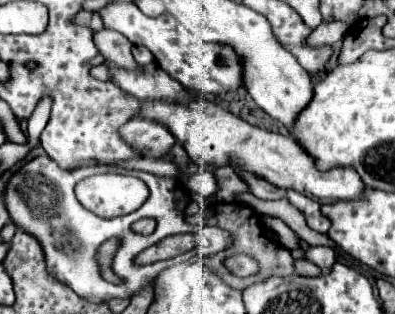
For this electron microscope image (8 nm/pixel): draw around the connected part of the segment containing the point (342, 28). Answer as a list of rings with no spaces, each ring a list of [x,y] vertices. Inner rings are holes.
[[[332,21],[332,23],[322,23],[320,27],[316,27],[308,41],[312,47],[322,47],[322,45],[332,45],[336,41],[340,41],[346,33],[346,25],[342,25],[340,21]]]

